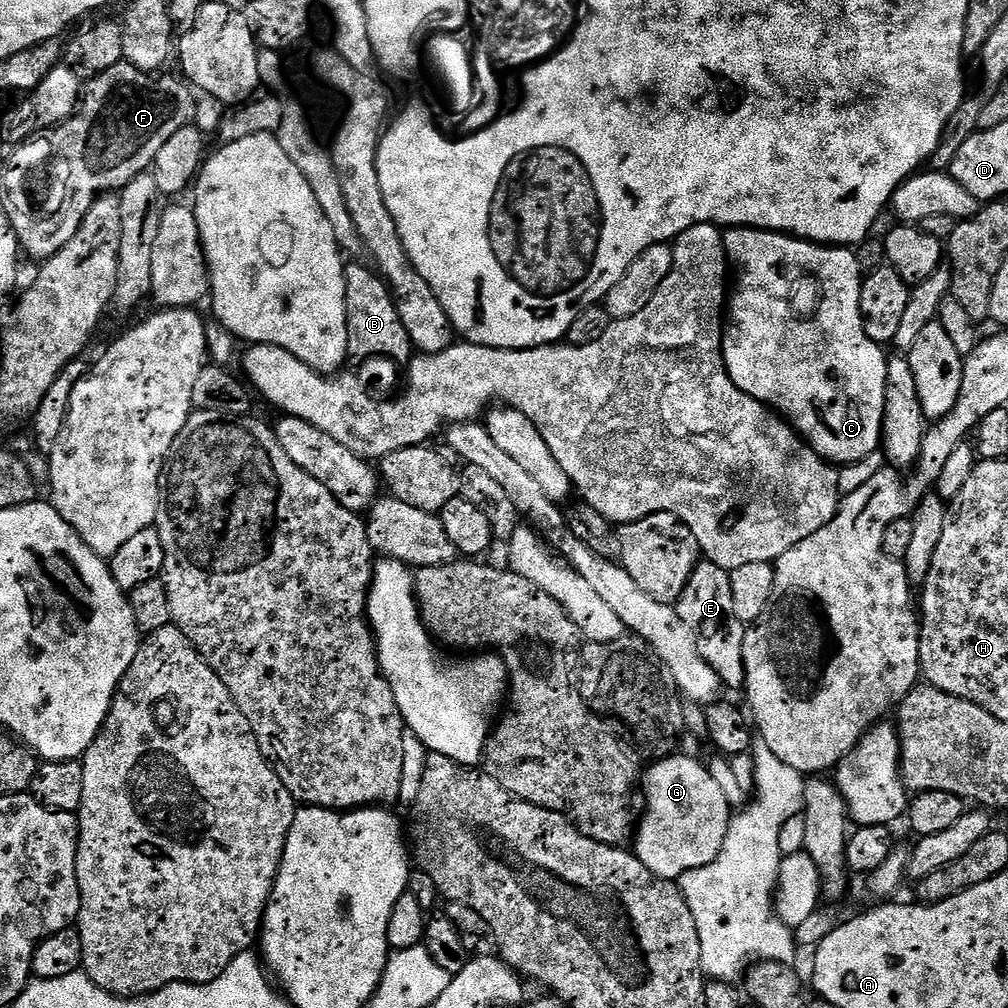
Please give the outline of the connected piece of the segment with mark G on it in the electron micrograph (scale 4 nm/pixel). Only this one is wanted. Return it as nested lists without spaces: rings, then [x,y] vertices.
[[[673,754],[667,756],[664,760],[655,761],[651,766],[652,769],[642,776],[642,792],[644,788],[644,821],[639,821],[638,831],[634,836],[634,855],[641,860],[646,866],[646,870],[650,870],[656,876],[660,876],[663,880],[679,881],[680,877],[686,875],[690,870],[701,868],[702,866],[710,866],[710,862],[714,862],[714,858],[718,858],[718,854],[722,850],[722,842],[726,842],[726,830],[729,822],[732,821],[734,812],[729,808],[726,802],[726,794],[722,794],[722,789],[718,787],[718,782],[714,782],[714,778],[710,774],[710,770],[703,763],[699,764],[699,759],[683,754]]]

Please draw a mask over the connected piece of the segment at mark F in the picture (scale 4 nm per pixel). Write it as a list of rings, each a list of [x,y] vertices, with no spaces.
[[[127,62],[110,66],[110,70],[87,81],[86,91],[69,120],[54,128],[37,131],[23,144],[11,149],[12,157],[4,172],[2,210],[14,226],[21,249],[27,255],[29,252],[36,262],[49,260],[70,242],[70,238],[74,238],[74,234],[78,234],[78,226],[82,226],[82,218],[86,218],[86,210],[94,206],[97,196],[115,193],[138,174],[149,171],[158,150],[162,150],[174,130],[189,127],[195,121],[192,119],[196,116],[197,93],[192,85],[179,75],[163,76],[143,72]]]

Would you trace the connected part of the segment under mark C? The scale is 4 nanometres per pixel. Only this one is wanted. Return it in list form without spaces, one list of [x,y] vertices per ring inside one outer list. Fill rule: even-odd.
[[[763,228],[727,229],[724,232],[724,249],[728,255],[728,263],[734,269],[734,287],[731,289],[730,299],[726,304],[724,326],[724,365],[734,386],[738,386],[738,390],[750,394],[750,398],[767,404],[773,412],[787,420],[795,428],[801,440],[833,466],[853,464],[866,458],[866,454],[877,451],[881,447],[888,356],[885,349],[872,341],[864,329],[862,310],[860,309],[862,273],[855,251],[848,246],[814,244],[811,240],[801,240],[782,232],[766,232]]]

